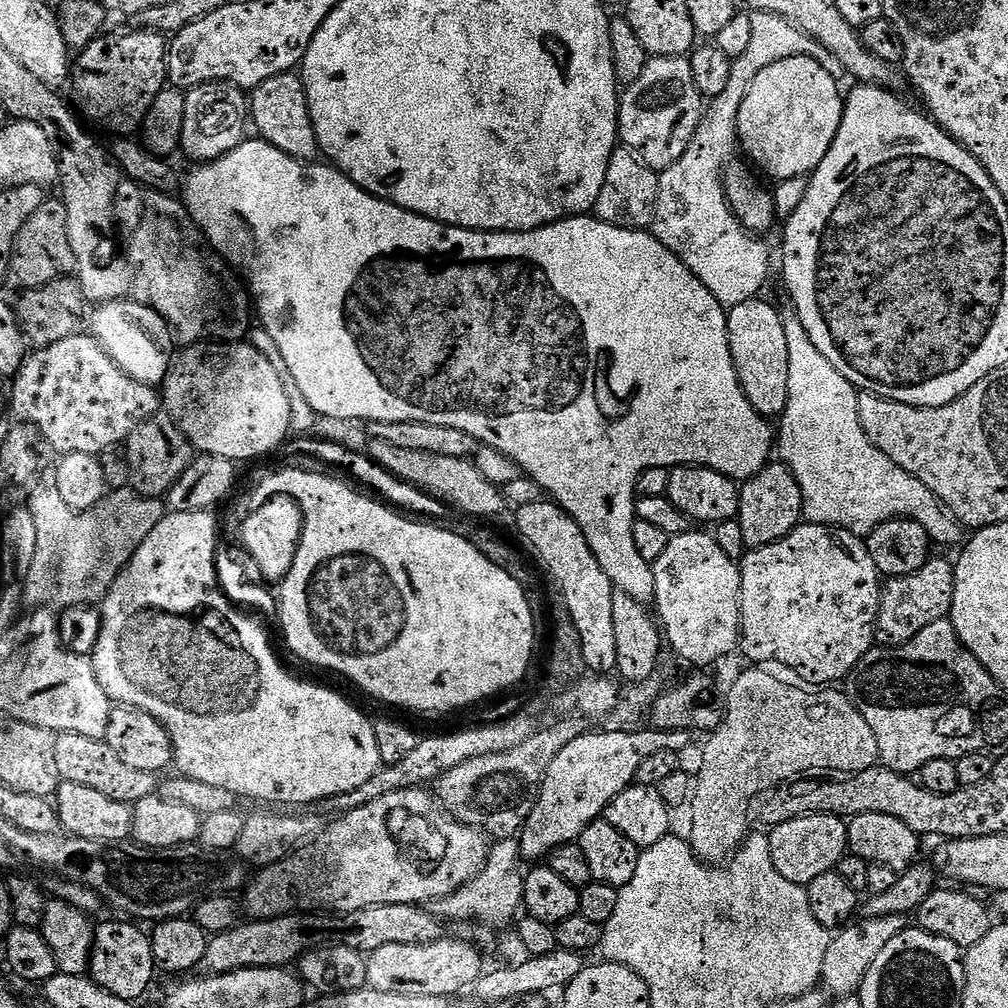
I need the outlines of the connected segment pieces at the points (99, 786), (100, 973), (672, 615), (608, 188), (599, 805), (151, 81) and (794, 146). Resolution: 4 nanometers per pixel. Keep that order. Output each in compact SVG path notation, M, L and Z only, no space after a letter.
M59 735L55 739L56 762L60 777L71 784L84 785L87 789L96 790L98 794L111 801L135 806L144 798L159 795L161 779L158 774L146 774L144 771L131 769L118 758L107 742L97 742L81 735Z
M104 924L95 929L94 951L92 954L92 966L90 978L99 988L122 1000L139 1002L152 988L152 979L158 976L158 969L154 962L154 950L152 941L147 931L135 928L132 924Z
M689 530L671 537L662 558L652 565L654 570L654 612L666 644L673 648L688 664L697 664L704 670L707 664L724 660L740 643L740 566L718 546L715 535Z
M617 147L606 170L602 194L598 194L598 202L594 209L596 219L619 228L651 229L659 202L660 175L657 169L651 168L644 161L642 154L638 154L632 148Z
M588 730L583 736L574 738L574 742L570 742L570 746L562 746L558 758L554 758L554 762L550 762L550 770L546 774L544 785L540 787L540 797L526 825L526 833L528 832L527 859L529 856L530 859L536 860L532 862L543 861L555 848L579 841L586 826L601 819L605 810L610 806L610 802L614 802L614 798L618 798L618 794L622 794L627 788L633 787L634 781L637 779L635 776L639 774L640 767L643 766L647 756L656 756L659 752L664 751L680 752L690 740L689 733L686 732L644 731L612 733L605 730L598 730L598 732Z
M139 30L140 32L120 32L117 36L101 35L91 40L80 56L75 57L74 67L70 72L70 88L76 91L76 100L80 103L79 111L92 120L133 120L136 126L143 125L154 98L170 80L170 40L159 30Z
M809 56L783 58L766 66L754 78L738 111L739 147L749 156L747 159L776 182L811 177L826 158L844 117L845 97L842 92L840 96L840 87Z

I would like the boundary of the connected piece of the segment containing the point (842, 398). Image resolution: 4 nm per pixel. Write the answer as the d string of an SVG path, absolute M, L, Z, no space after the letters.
M791 306L785 307L782 315L784 317L784 329L786 330L786 351L790 353L790 386L788 387L786 410L784 411L784 415L779 417L778 420L778 456L780 452L779 459L787 464L800 487L800 493L804 499L803 519L810 524L826 524L833 528L844 528L847 532L854 532L861 538L867 537L868 533L872 532L878 526L882 526L888 520L913 520L914 522L918 522L918 526L922 526L922 530L926 530L928 539L933 545L944 543L957 544L957 546L963 545L966 540L966 529L964 525L949 513L941 500L925 484L918 478L911 476L906 470L902 470L902 466L895 464L889 456L882 454L882 450L878 450L870 442L870 438L865 434L864 427L860 421L860 397L857 388L842 374L838 374L838 370L834 370L834 366L830 366L830 362L822 354L822 350L818 350L818 346L814 346L814 342L810 342L810 334L806 334L806 330L798 318L796 309Z

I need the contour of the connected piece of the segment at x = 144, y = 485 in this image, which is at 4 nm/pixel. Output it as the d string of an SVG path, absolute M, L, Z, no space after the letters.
M164 414L156 416L153 420L148 420L142 426L138 426L138 430L134 430L134 434L126 441L127 448L128 472L132 475L133 484L131 484L131 487L145 498L163 497L163 492L170 491L187 474L188 467L192 464L192 456L194 457L192 443L180 433L177 424Z

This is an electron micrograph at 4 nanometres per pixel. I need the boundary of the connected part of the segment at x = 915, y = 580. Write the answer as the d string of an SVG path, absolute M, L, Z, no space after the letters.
M929 558L926 566L909 576L893 576L881 587L880 609L876 615L877 645L885 648L901 648L919 632L934 622L945 619L951 613L954 598L956 570L953 561Z

